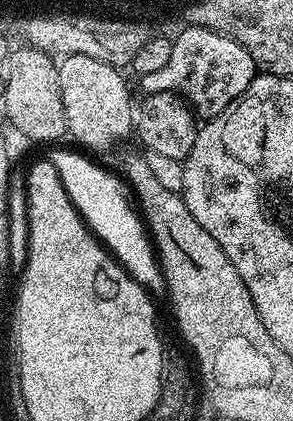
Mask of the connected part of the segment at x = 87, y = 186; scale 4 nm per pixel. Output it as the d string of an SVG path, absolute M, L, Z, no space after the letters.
M80 150L77 151L53 151L48 152L47 155L47 158L51 161L51 165L55 165L55 169L59 169L59 177L63 181L63 185L67 189L67 193L71 197L74 207L80 211L81 218L85 220L89 230L101 240L102 244L111 252L113 258L116 259L146 291L150 293L156 293L156 291L164 292L166 290L165 276L161 273L155 248L150 236L147 234L147 228L142 216L135 210L134 204L131 202L122 180L118 178L118 176L117 180L111 172L104 171L99 164L92 163L92 161L88 159L88 157L90 158L88 154L82 153Z

